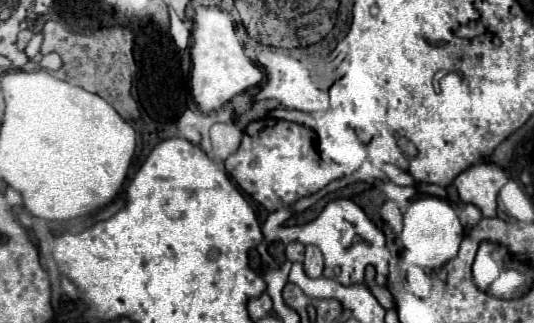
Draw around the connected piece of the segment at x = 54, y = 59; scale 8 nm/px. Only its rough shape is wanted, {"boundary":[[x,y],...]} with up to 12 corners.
{"boundary":[[47,54],[35,66],[53,72],[61,68],[59,54]]}

